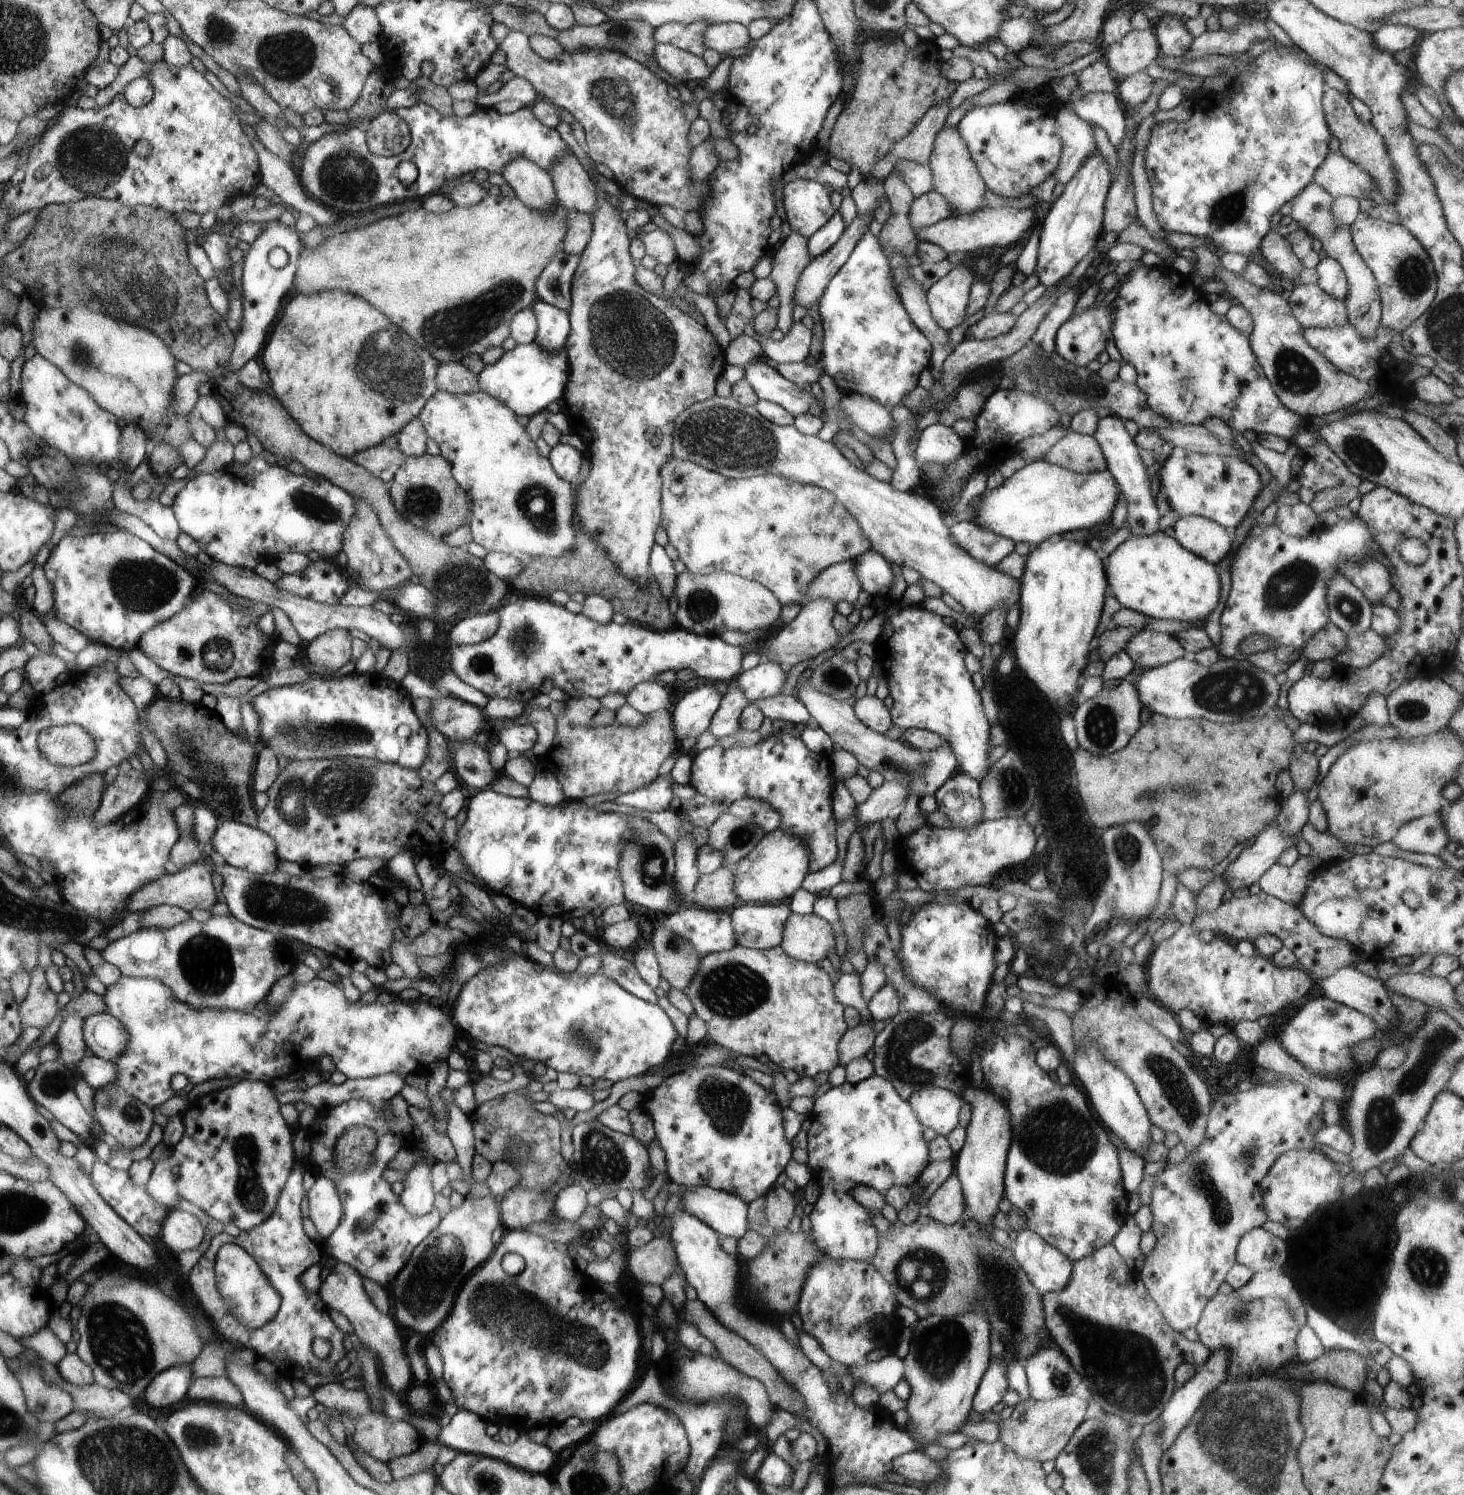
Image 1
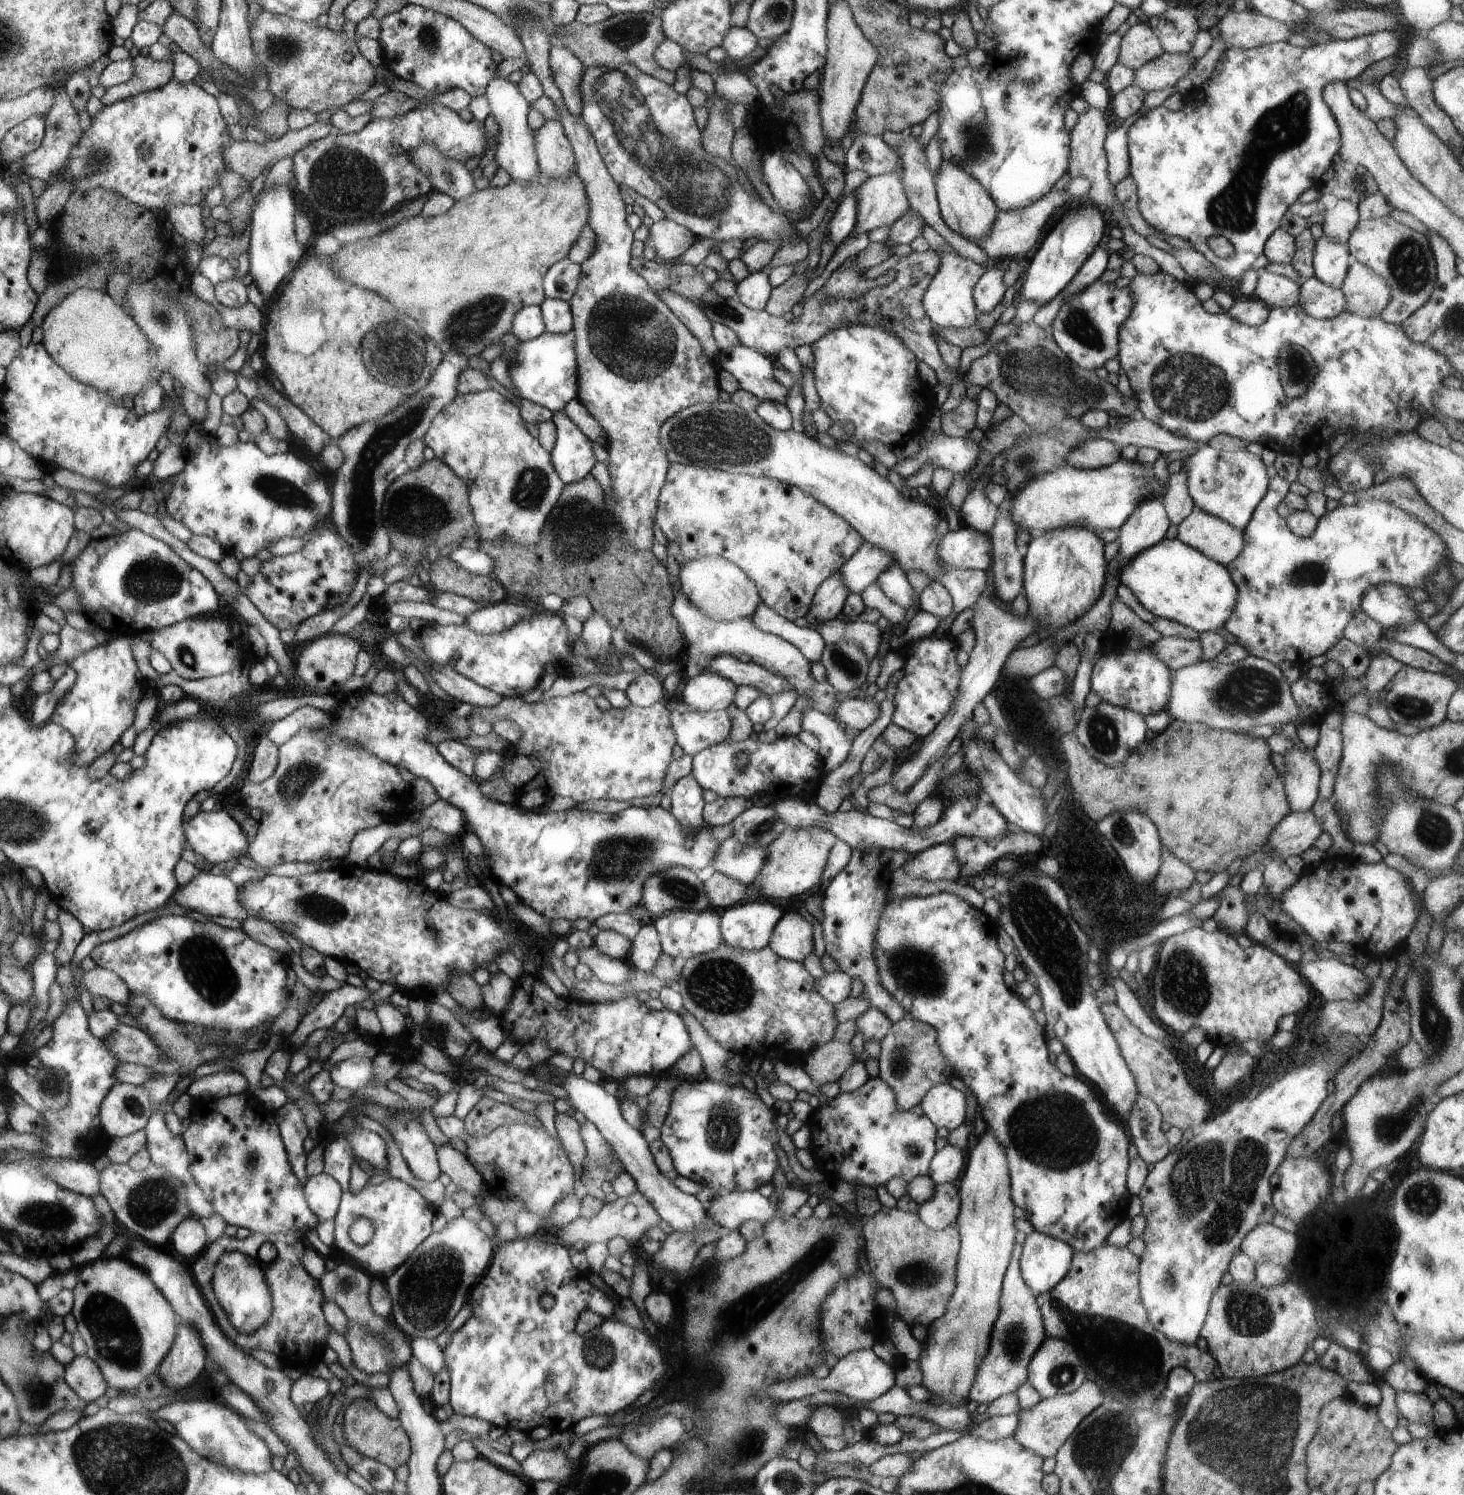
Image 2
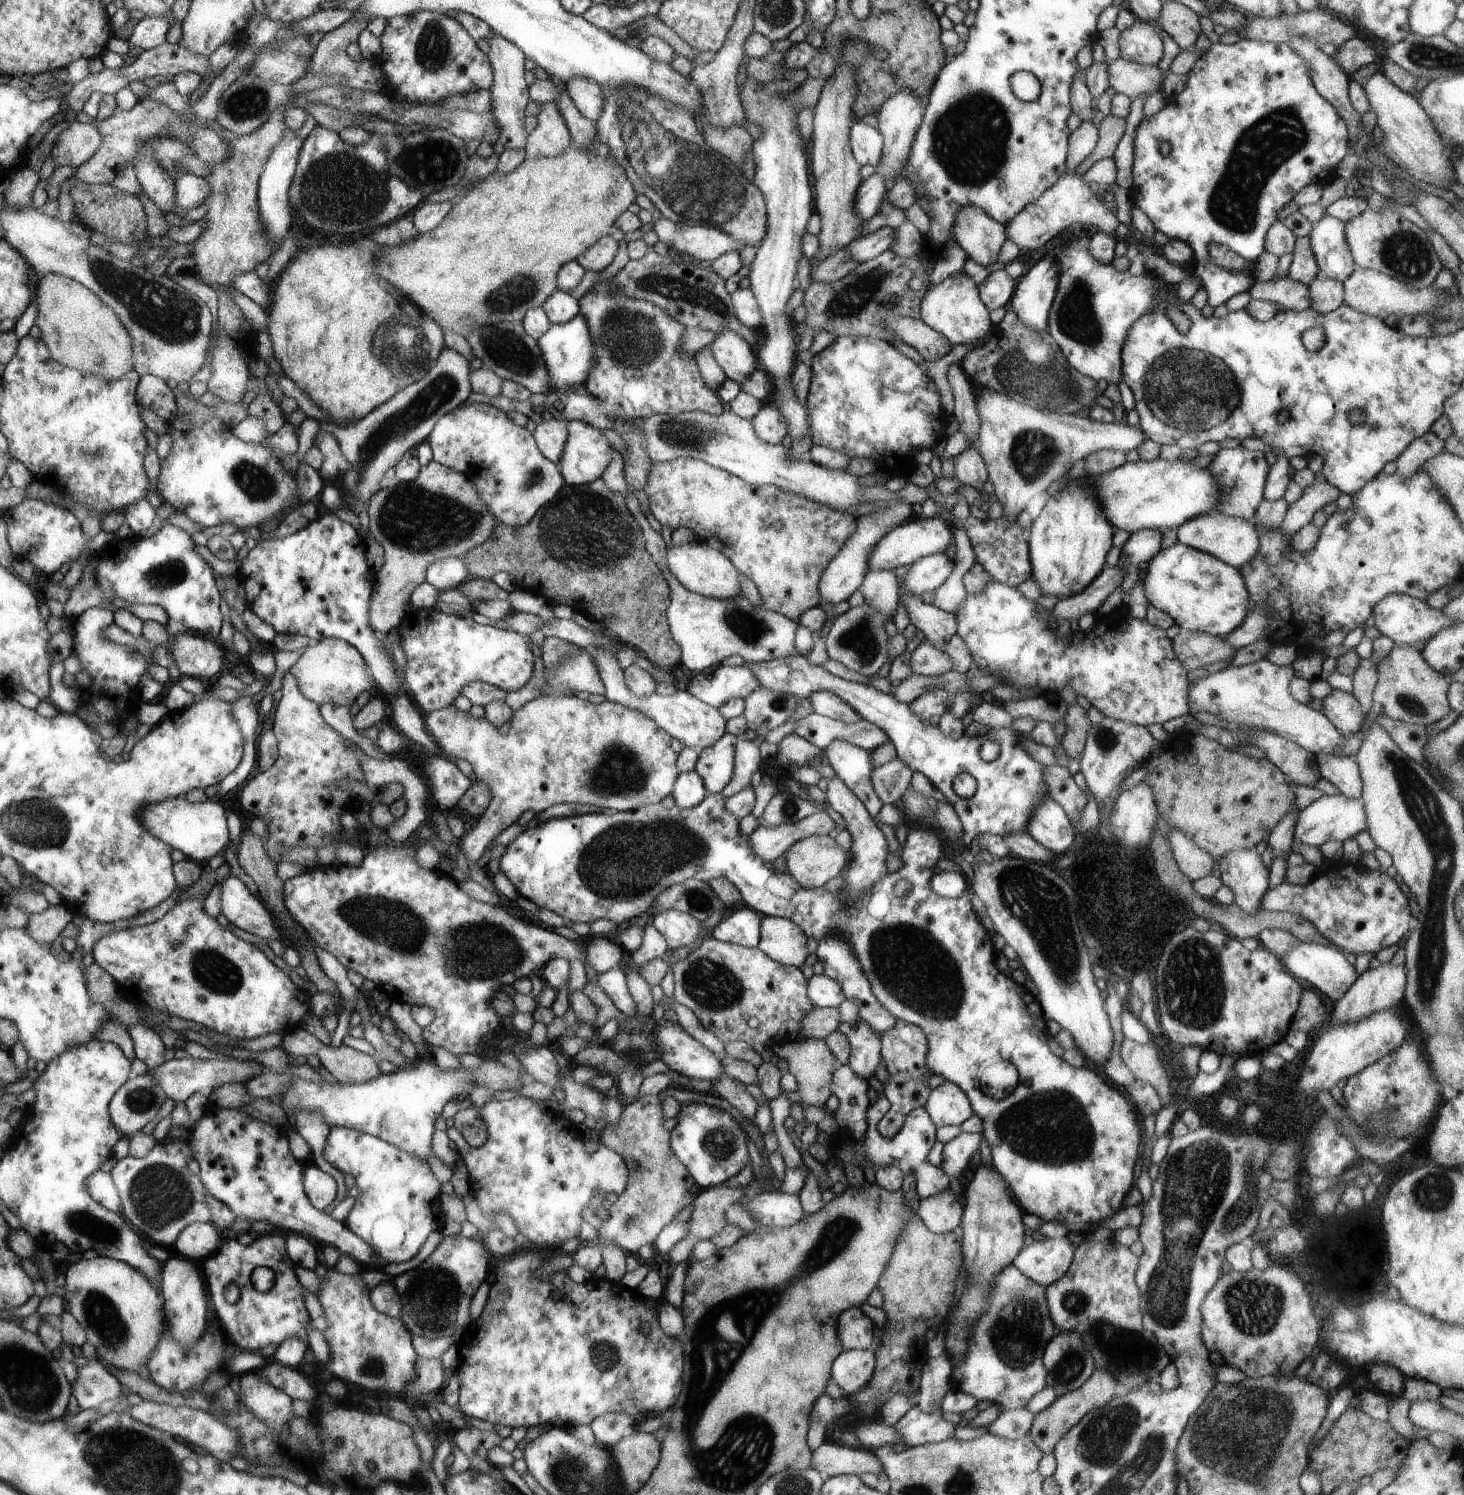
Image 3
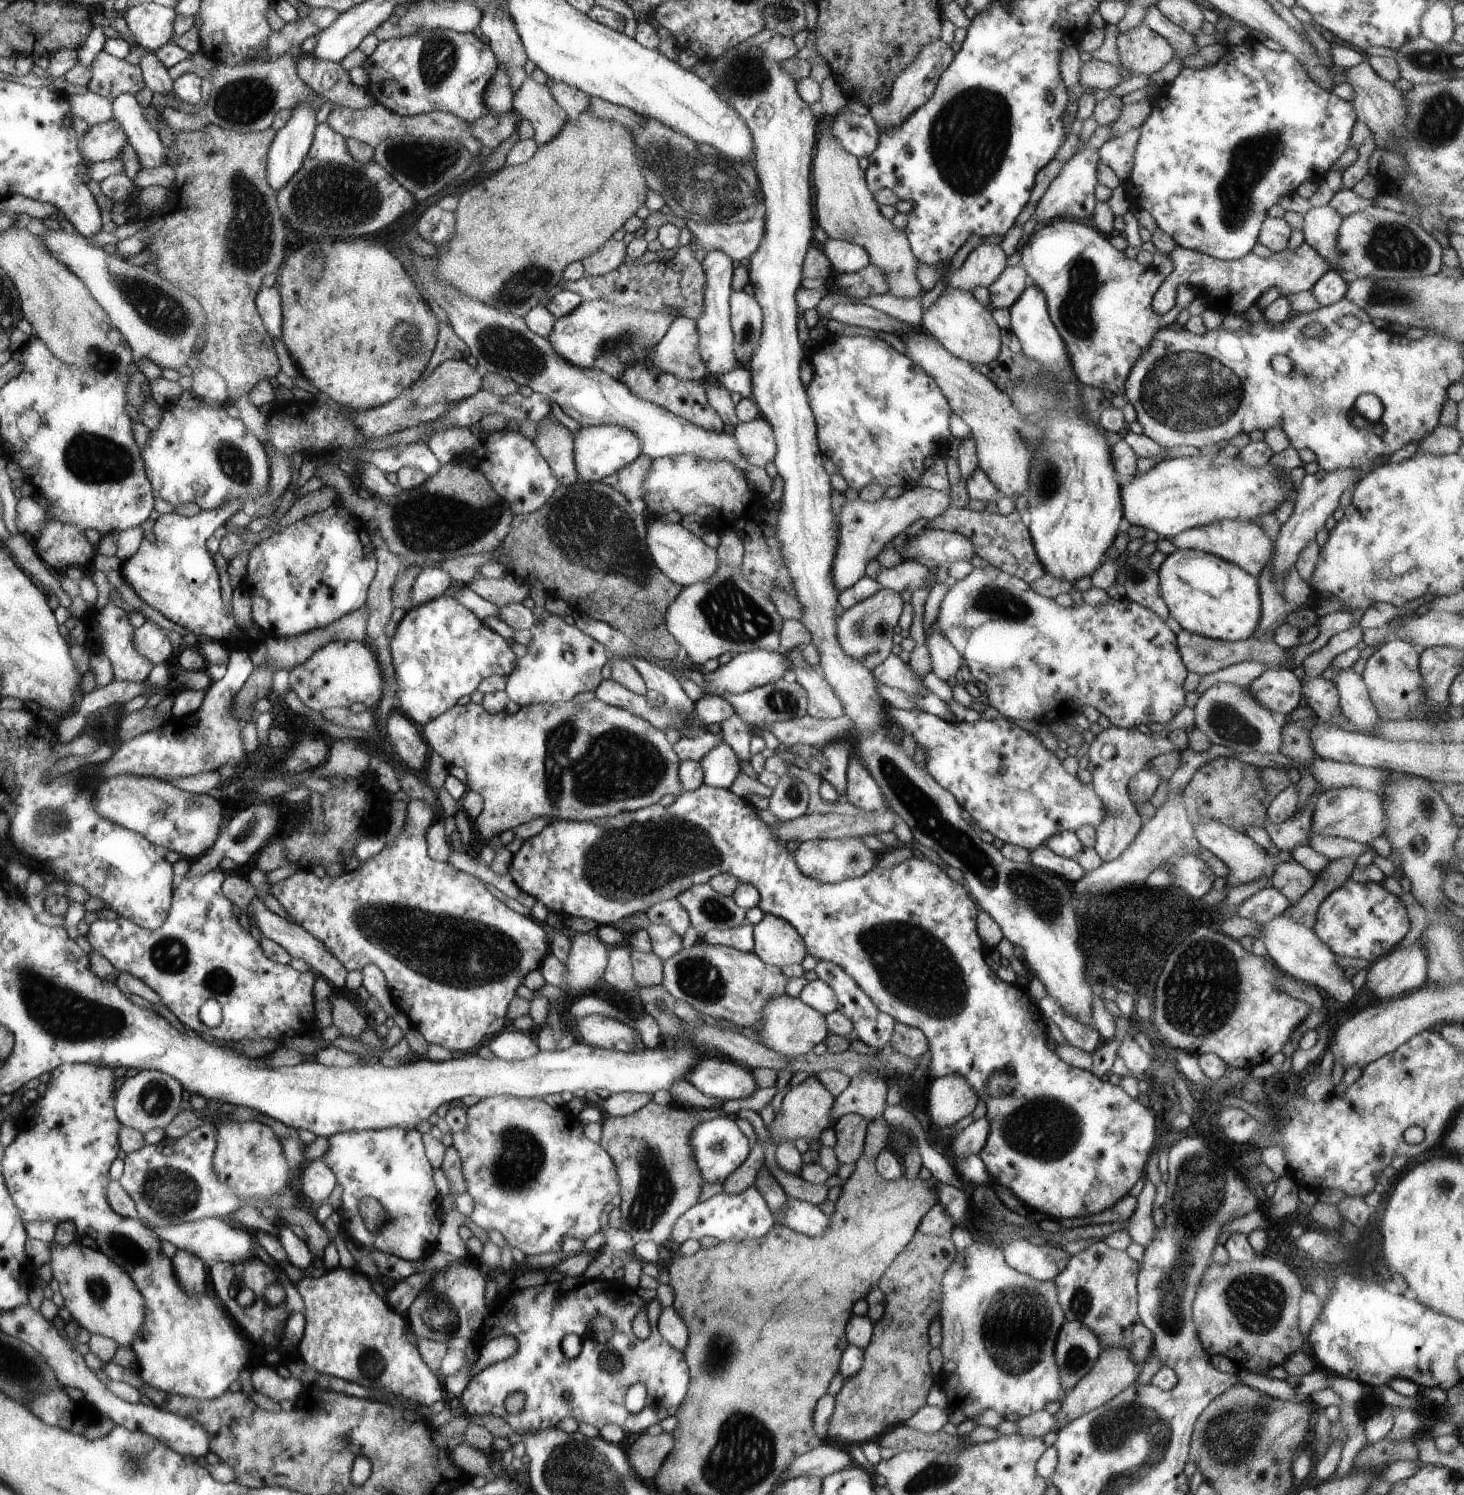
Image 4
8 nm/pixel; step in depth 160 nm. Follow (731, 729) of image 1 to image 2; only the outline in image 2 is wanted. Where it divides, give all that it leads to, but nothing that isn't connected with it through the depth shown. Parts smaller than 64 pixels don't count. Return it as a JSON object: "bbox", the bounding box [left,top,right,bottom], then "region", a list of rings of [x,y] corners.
{"bbox":[670,701,732,757],"region":[[[670,701],[670,706],[672,706],[670,710],[672,710],[674,730],[677,732],[678,746],[689,756],[694,757],[702,750],[726,741],[731,734],[732,718],[726,710],[702,712],[702,710],[690,708],[686,702],[677,704]]]}

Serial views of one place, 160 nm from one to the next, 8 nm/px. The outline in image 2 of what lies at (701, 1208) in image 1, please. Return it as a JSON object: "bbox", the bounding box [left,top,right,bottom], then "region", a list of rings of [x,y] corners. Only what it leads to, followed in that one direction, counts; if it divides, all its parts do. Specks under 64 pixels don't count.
{"bbox":[705,1190,778,1232],"region":[[[756,1190],[725,1192],[714,1198],[705,1212],[724,1231],[737,1232],[738,1226],[748,1220],[766,1224],[775,1219],[778,1202],[771,1202]]]}

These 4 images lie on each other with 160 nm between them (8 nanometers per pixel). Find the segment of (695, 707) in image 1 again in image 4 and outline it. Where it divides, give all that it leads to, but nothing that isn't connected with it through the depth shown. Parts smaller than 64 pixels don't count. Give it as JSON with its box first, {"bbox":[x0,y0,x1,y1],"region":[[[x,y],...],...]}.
{"bbox":[704,650,788,697],"region":[[[753,650],[733,655],[730,662],[720,665],[715,671],[709,672],[705,679],[710,688],[704,694],[710,697],[724,697],[725,693],[742,694],[753,688],[772,684],[784,676],[788,669],[788,660],[782,650]]]}

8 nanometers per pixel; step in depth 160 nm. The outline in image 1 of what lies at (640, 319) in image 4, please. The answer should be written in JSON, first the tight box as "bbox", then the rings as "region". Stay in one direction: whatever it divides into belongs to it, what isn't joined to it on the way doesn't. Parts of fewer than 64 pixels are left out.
{"bbox":[477,342,570,418],"region":[[[534,342],[517,345],[492,365],[486,365],[477,375],[478,388],[481,392],[498,398],[518,416],[532,418],[537,413],[547,409],[552,402],[559,402],[566,394],[566,386],[570,380],[569,355],[562,348],[560,352],[546,352],[542,346]]]}

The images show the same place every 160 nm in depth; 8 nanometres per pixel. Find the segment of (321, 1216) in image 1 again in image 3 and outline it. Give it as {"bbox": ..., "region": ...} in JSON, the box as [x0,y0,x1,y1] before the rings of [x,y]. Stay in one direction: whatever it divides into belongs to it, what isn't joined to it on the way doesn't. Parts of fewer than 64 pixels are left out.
{"bbox":[304,1162,338,1211],"region":[[[309,1162],[306,1167],[304,1181],[308,1197],[319,1211],[324,1211],[336,1200],[338,1196],[336,1180],[313,1162]]]}

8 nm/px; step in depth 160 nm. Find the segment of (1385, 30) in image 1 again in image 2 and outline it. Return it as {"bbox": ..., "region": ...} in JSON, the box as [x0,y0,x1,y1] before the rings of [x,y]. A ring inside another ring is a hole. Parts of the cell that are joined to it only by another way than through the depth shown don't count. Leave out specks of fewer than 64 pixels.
{"bbox":[1128,31,1402,284],"region":[[[1379,31],[1370,35],[1360,36],[1351,40],[1330,40],[1327,42],[1319,42],[1313,47],[1292,46],[1290,42],[1279,41],[1258,48],[1228,48],[1224,51],[1216,64],[1211,76],[1208,78],[1201,88],[1193,92],[1184,102],[1180,110],[1172,111],[1164,106],[1154,107],[1146,114],[1142,114],[1128,131],[1128,164],[1129,176],[1134,179],[1138,186],[1138,210],[1142,218],[1162,234],[1170,236],[1178,236],[1189,241],[1193,249],[1200,252],[1206,257],[1212,266],[1216,266],[1216,270],[1220,272],[1220,276],[1224,280],[1230,280],[1232,284],[1240,283],[1244,272],[1249,270],[1258,271],[1268,266],[1269,261],[1264,255],[1264,246],[1268,238],[1280,227],[1282,217],[1289,210],[1289,207],[1299,200],[1299,196],[1308,189],[1317,187],[1322,182],[1324,172],[1333,164],[1333,158],[1340,152],[1340,142],[1342,136],[1338,129],[1338,124],[1331,115],[1330,108],[1323,100],[1322,90],[1326,84],[1333,81],[1348,82],[1355,77],[1360,77],[1368,66],[1388,57],[1396,57],[1402,48],[1402,38],[1398,32]],[[1212,236],[1222,236],[1226,238],[1232,246],[1234,246],[1235,254],[1232,258],[1218,258],[1206,244],[1208,238]]]}

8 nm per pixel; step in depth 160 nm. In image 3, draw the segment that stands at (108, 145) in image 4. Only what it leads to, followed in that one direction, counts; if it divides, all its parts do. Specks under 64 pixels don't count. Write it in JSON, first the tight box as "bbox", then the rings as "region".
{"bbox":[51,121,101,168],"region":[[[74,121],[58,134],[51,149],[51,156],[58,166],[76,168],[100,148],[100,143],[101,136],[94,125],[90,122]]]}

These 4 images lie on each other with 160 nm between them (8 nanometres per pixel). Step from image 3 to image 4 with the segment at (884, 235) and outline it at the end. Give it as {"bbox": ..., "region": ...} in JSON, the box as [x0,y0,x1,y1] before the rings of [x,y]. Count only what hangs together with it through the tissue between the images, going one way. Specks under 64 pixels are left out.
{"bbox":[816,239,871,274],"region":[[[828,239],[827,243],[816,244],[816,246],[830,259],[835,274],[858,272],[871,263],[869,252],[859,244],[841,241],[840,239]]]}

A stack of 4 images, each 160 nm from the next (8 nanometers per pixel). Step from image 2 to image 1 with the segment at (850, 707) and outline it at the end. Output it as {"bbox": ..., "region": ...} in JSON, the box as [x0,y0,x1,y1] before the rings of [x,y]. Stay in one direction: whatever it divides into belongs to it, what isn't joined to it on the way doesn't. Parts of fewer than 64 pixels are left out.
{"bbox":[853,696,893,734],"region":[[[875,696],[858,698],[853,707],[856,717],[872,731],[886,734],[893,727],[892,718],[884,702]]]}

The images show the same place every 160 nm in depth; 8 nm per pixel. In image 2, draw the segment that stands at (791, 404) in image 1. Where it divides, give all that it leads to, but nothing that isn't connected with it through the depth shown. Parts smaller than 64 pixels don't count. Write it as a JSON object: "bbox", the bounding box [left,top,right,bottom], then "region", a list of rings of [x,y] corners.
{"bbox":[721,344,791,405],"region":[[[738,344],[721,351],[721,358],[722,369],[734,376],[740,389],[750,392],[760,401],[786,405],[791,390],[776,382],[774,364],[768,356]]]}

